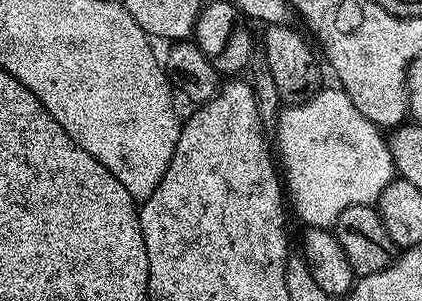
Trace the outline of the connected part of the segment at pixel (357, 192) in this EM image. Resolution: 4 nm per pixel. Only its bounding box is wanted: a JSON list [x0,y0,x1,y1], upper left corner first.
[275,86,395,229]

